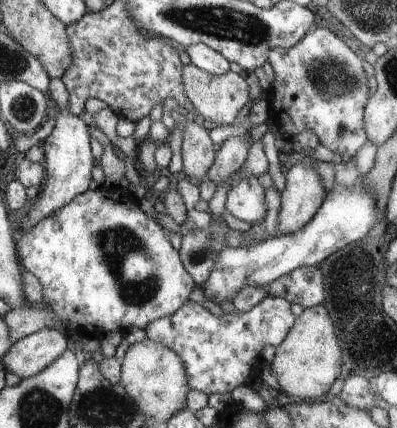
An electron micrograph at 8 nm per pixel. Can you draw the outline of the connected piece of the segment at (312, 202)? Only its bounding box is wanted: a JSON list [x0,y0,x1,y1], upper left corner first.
[278,151,326,235]

